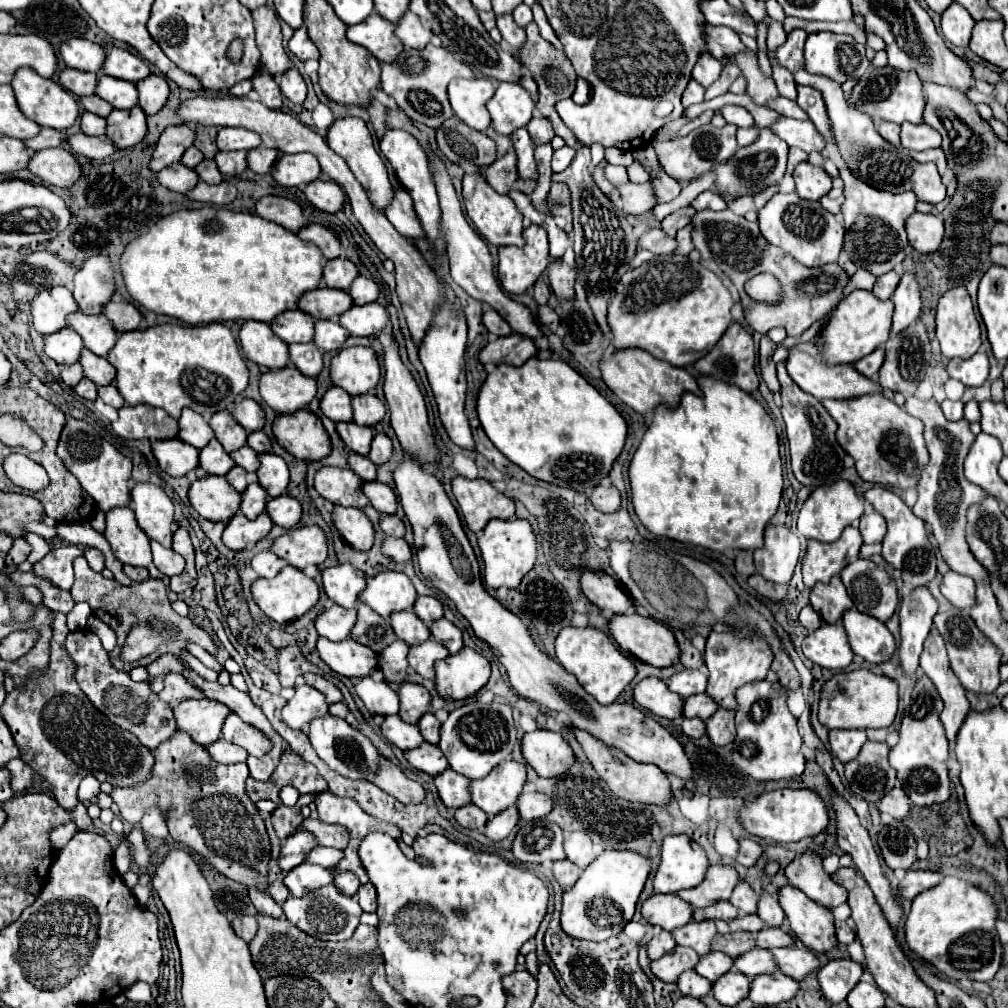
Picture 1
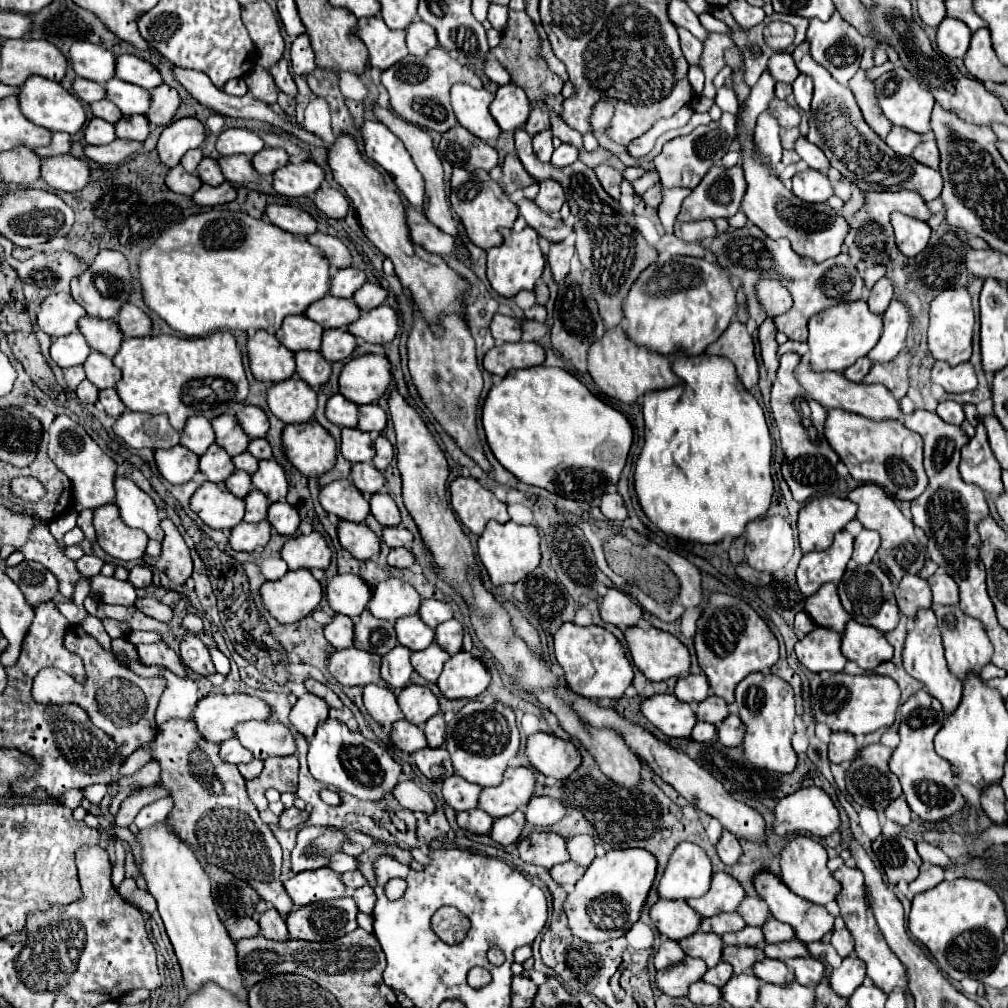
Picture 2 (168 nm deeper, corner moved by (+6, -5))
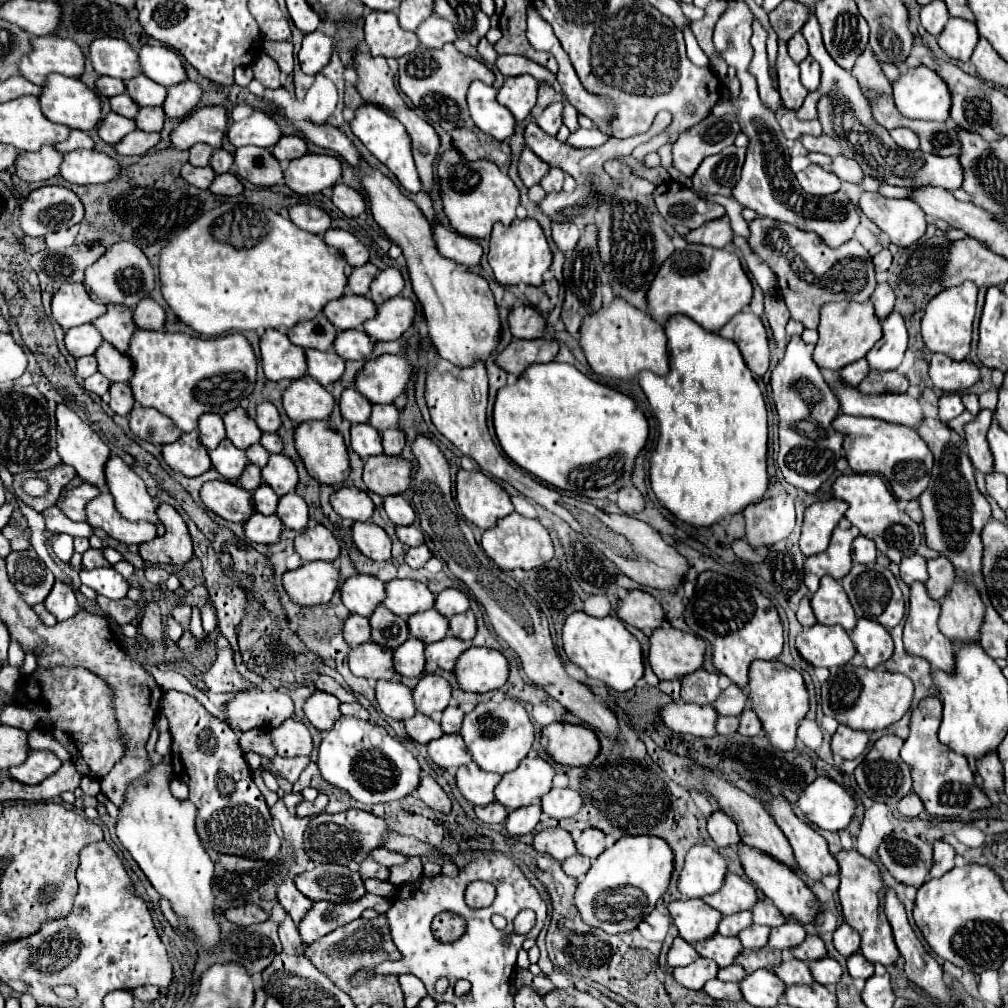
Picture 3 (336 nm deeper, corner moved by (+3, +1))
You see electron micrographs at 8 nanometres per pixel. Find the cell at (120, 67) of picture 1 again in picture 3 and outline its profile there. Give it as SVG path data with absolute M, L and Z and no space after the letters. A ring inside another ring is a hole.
M145 45L139 51L139 59L143 73L165 87L187 81L187 71L181 57L165 45Z

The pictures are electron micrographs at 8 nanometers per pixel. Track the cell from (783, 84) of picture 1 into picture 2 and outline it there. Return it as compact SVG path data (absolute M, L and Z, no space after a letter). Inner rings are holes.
M780 51L780 53L774 53L768 61L768 71L770 75L774 77L774 81L778 83L794 83L794 79L800 75L798 69L794 67L794 61L792 61L792 55L786 53L786 51Z

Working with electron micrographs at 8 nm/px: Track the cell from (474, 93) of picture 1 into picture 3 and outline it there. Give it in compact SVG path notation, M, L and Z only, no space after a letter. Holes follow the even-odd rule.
M473 81L467 93L471 119L483 133L495 137L497 141L509 141L509 137L515 133L517 121L507 107L497 103L495 97L495 87L489 87L481 81Z

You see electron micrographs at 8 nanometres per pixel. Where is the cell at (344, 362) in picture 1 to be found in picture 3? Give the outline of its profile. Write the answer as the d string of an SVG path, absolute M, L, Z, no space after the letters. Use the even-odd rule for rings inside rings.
M381 355L365 363L357 373L355 387L371 403L393 403L405 393L413 365L401 355Z

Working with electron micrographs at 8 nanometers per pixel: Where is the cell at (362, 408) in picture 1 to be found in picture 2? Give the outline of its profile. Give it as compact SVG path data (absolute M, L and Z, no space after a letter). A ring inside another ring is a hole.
M360 405L358 407L358 429L368 433L380 433L386 427L386 413L376 405Z

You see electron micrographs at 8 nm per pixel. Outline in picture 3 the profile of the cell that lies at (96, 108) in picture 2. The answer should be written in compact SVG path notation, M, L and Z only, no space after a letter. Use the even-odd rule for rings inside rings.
M127 93L115 95L115 97L109 99L109 101L111 101L111 109L113 109L115 113L119 113L119 115L125 115L125 117L129 117L129 119L135 119L137 113L139 113L139 105L137 105Z

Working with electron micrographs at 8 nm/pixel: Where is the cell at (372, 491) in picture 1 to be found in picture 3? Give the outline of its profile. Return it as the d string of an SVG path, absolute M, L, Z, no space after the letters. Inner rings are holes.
M391 495L385 497L383 507L389 515L389 519L399 527L399 525L413 525L415 523L415 511L411 503L403 495Z

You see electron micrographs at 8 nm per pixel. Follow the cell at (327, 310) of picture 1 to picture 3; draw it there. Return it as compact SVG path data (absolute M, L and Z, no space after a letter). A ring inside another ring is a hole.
M345 295L337 301L331 301L325 305L325 317L337 327L337 329L357 329L365 321L373 319L377 315L377 305L369 297L357 297L357 295Z

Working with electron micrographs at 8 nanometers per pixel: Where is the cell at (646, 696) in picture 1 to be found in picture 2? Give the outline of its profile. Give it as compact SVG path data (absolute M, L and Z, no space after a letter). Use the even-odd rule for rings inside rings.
M668 693L644 699L640 711L656 729L668 737L690 737L690 731L696 725L692 707Z

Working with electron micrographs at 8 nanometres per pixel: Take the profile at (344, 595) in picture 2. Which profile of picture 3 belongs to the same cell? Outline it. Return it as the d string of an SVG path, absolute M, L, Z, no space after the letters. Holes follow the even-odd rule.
M373 575L349 577L341 587L341 599L351 613L371 617L375 607L385 599L385 583Z

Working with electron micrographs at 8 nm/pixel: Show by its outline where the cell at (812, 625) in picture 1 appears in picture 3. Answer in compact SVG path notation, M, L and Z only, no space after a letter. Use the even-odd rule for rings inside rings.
M805 597L801 603L799 603L799 609L797 609L797 619L803 627L811 627L817 623L815 619L815 613L811 609L811 603L809 603L809 597Z

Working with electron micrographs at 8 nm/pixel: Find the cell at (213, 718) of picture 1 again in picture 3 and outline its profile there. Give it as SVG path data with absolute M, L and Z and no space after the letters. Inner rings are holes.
M239 691L225 705L229 725L235 731L249 731L255 727L279 727L295 713L293 699L285 691L271 693L245 693Z

